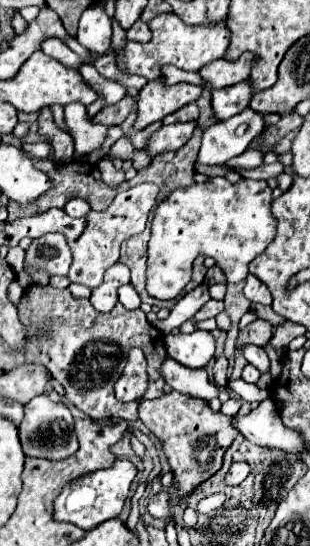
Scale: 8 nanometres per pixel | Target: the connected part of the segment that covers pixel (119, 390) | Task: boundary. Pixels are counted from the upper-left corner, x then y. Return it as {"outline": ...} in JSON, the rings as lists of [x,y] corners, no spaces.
{"outline":[[[132,349],[126,355],[126,367],[122,377],[116,381],[116,399],[134,401],[140,399],[148,388],[147,361],[140,349]]]}

